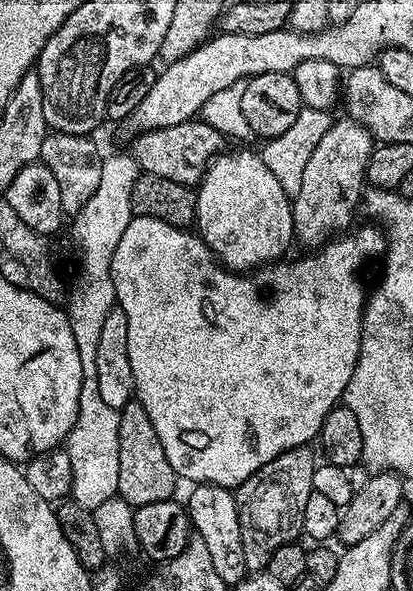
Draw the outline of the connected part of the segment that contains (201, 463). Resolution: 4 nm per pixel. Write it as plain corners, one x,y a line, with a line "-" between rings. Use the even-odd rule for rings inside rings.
144,215
132,217
129,225
125,225
125,233
121,233
121,241
117,241
117,253
113,253
111,280
115,286
116,304
125,313
125,321
129,325
129,369
133,369
135,399
143,406
145,413
149,413
149,421
153,421
153,430
161,440
165,457
169,457
169,465
173,465
180,480
192,479
190,482
195,485
212,483
234,489
253,477
257,469
269,465
273,457
281,457
281,453
289,449
306,447
318,440
325,417
342,400
353,377
353,369
357,369
361,353
365,290
359,280
359,270
366,259
375,259
378,255
380,258
386,252
389,242
382,226
371,226
375,227
356,226
346,233
336,234
321,249
303,253
307,255
300,259
288,258
250,273
240,273
227,270
202,238
190,230

